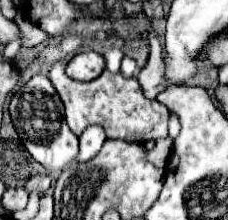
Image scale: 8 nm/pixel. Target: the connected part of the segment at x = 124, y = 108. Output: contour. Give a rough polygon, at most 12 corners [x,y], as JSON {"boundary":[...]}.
{"boundary":[[135,76],[49,78],[75,136],[99,124],[111,140],[167,136],[169,110]]}

